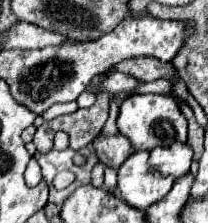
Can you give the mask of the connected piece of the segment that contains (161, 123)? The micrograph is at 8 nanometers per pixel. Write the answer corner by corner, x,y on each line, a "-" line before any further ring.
135,94
121,102
117,128
127,136
135,150
153,150
157,146
171,146
175,142
187,142
187,120
177,102
159,94

